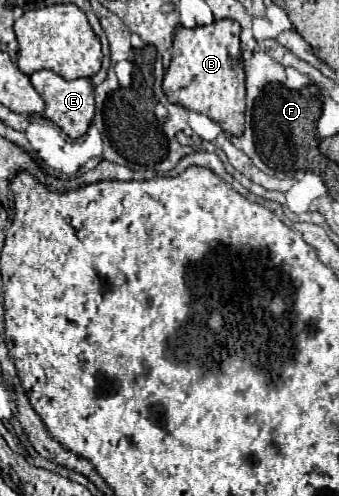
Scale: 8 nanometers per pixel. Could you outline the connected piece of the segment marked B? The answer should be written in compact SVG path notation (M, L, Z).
M220 19L212 25L180 29L176 33L172 61L162 81L162 89L168 101L204 113L226 133L240 137L244 133L244 81L246 73L240 51L240 25L234 19Z

